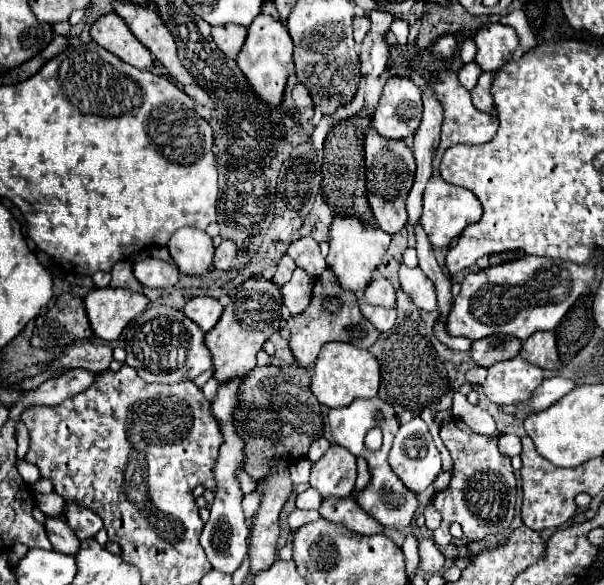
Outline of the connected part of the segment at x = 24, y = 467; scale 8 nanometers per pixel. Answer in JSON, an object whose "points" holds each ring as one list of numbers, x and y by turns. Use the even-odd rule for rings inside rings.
{"points":[[18,460,16,467,19,474,28,485,33,485,41,479,38,468,32,463]]}

